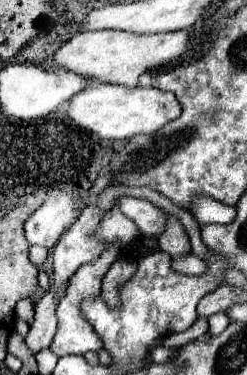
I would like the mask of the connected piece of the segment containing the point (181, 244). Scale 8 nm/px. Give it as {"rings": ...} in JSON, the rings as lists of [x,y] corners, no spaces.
{"rings":[[[166,214],[166,226],[164,226],[164,232],[158,236],[158,246],[170,256],[184,256],[190,252],[188,236],[176,216]]]}

